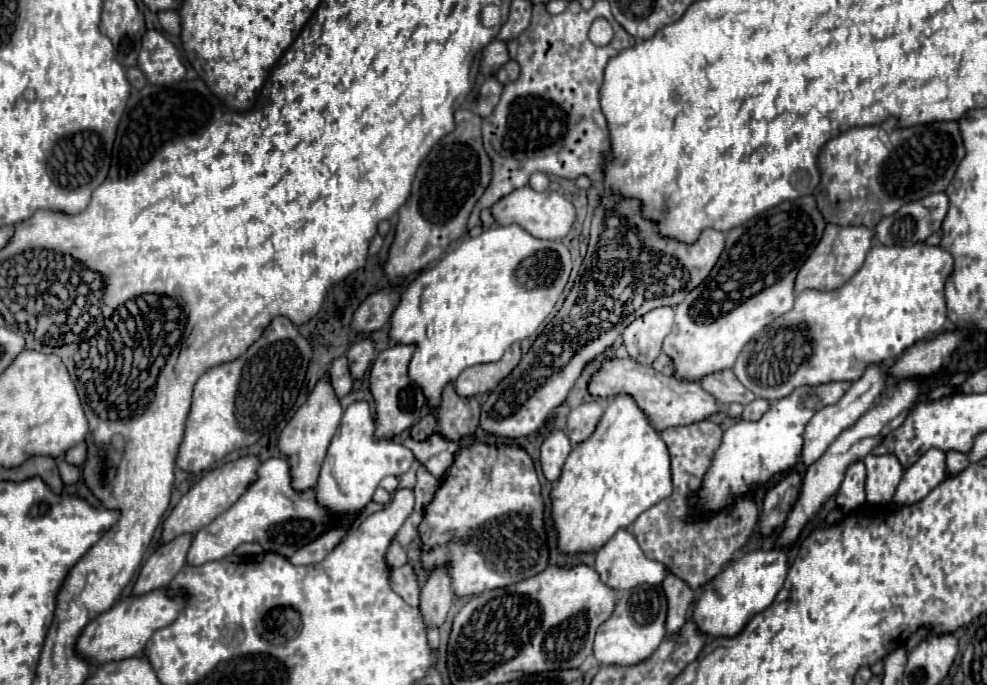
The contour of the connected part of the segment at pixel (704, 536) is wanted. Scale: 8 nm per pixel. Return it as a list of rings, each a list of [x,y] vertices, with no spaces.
[[[701,420],[699,424],[667,428],[661,432],[661,436],[671,452],[675,490],[669,498],[661,500],[633,522],[633,534],[647,558],[659,560],[669,572],[689,582],[691,588],[697,590],[713,580],[729,564],[733,554],[747,544],[755,530],[759,510],[755,506],[753,494],[747,492],[735,496],[735,502],[723,510],[695,512],[703,476],[709,470],[713,454],[721,444],[721,428],[717,424],[711,420]]]

